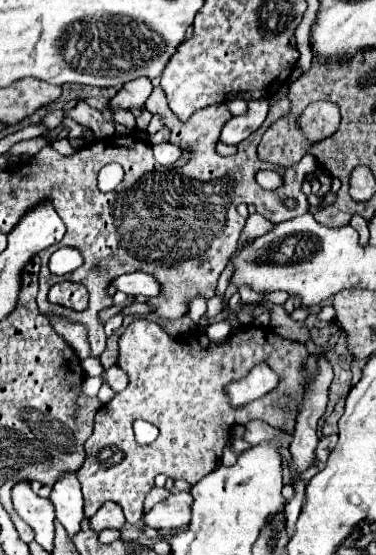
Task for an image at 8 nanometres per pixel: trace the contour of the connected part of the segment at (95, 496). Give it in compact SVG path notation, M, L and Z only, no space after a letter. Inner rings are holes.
M135 318L125 328L125 332L119 336L119 358L117 358L117 366L121 370L125 370L129 376L129 386L123 392L115 394L115 398L99 410L99 416L95 416L95 432L85 444L87 458L85 458L83 468L79 470L79 482L81 482L81 490L83 490L83 500L85 500L85 508L83 508L85 514L93 516L103 506L103 502L111 500L111 502L121 504L127 522L135 524L143 514L143 500L145 500L145 494L153 488L155 476L165 474L169 478L185 478L191 486L197 484L221 460L221 450L231 440L233 424L241 424L241 422L259 418L273 428L283 428L285 432L293 434L293 420L299 410L303 386L309 380L309 374L305 376L305 372L303 372L305 358L307 358L305 344L285 340L275 332L271 334L269 328L261 328L261 326L243 326L237 332L233 332L231 336L227 336L225 340L215 342L205 332L199 332L199 330L193 330L185 336L171 338L157 322ZM261 360L269 362L269 366L279 374L279 378L281 378L279 388L275 392L263 396L261 400L247 404L241 410L233 410L229 406L225 386L231 380L239 380L243 376L247 376L247 372ZM281 398L291 398L287 412L277 410L279 406L275 402ZM137 418L147 418L147 422L155 424L161 430L155 442L145 444L145 446L135 442L133 422Z

